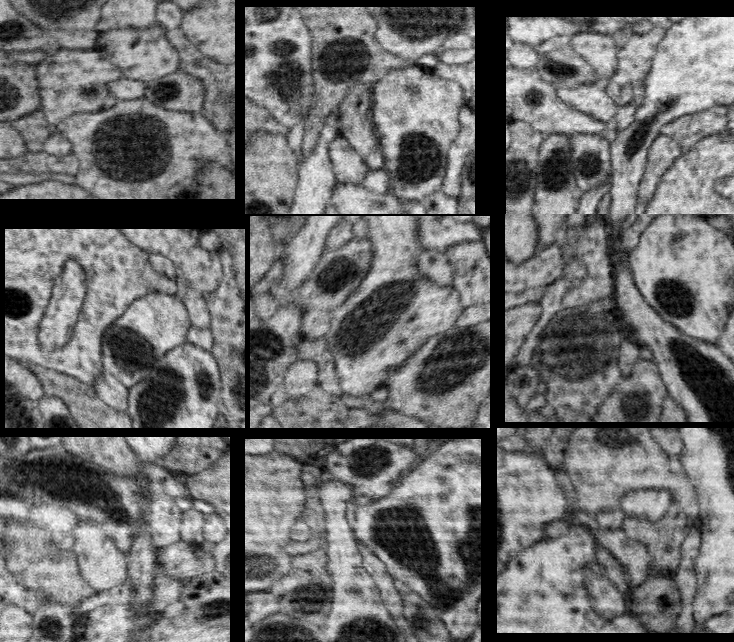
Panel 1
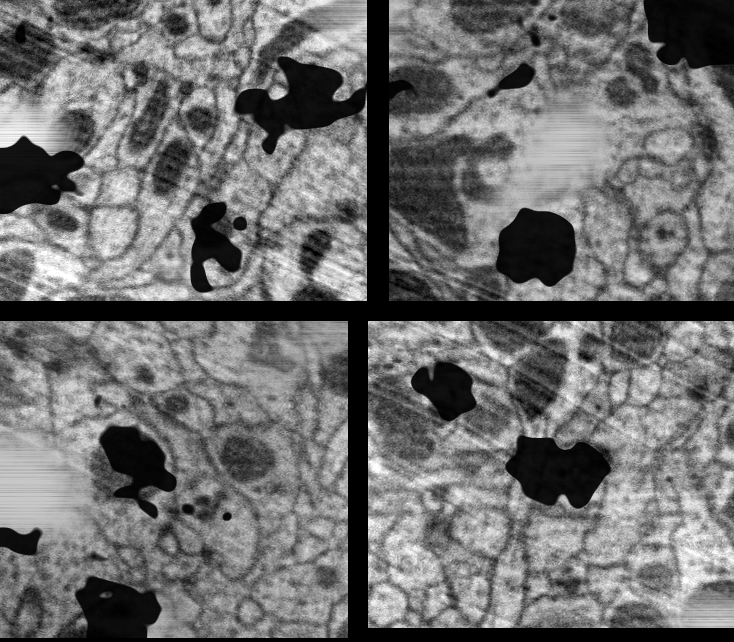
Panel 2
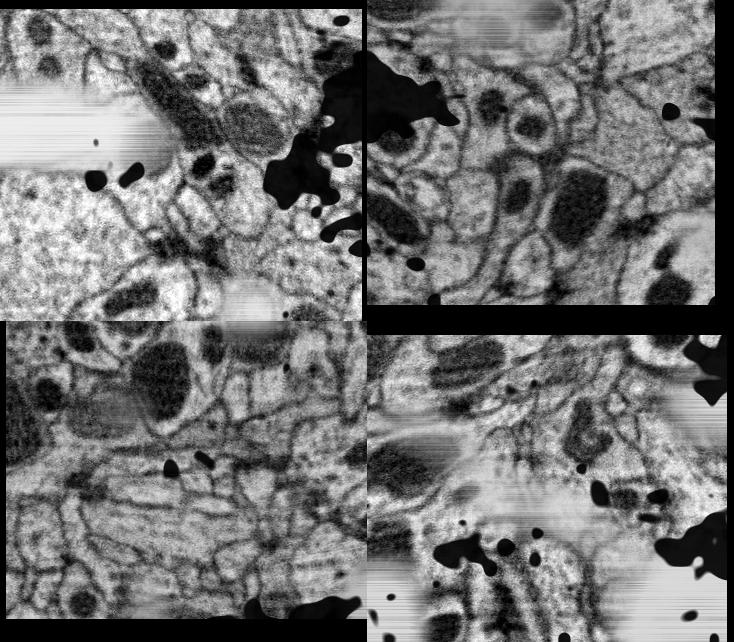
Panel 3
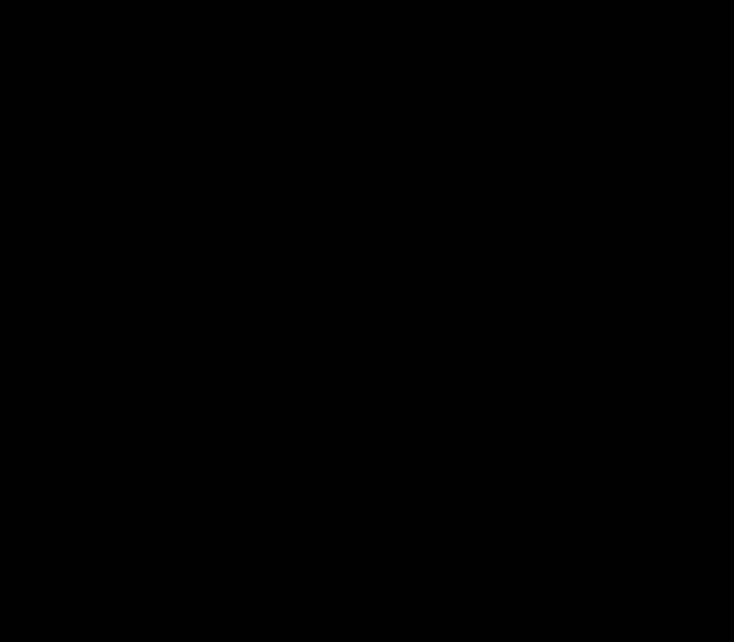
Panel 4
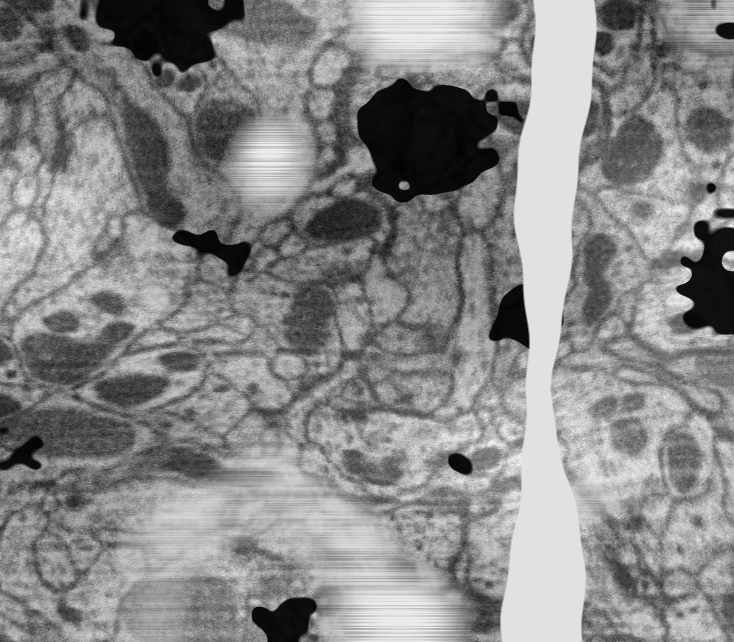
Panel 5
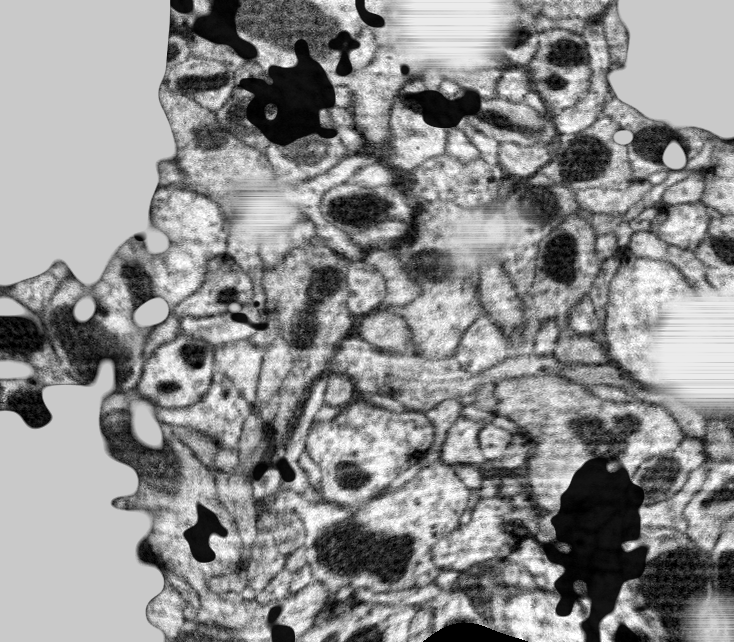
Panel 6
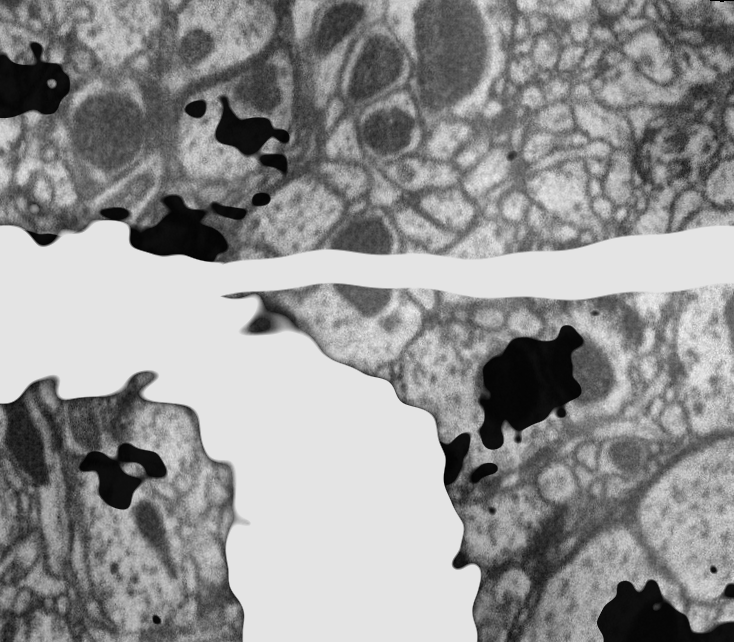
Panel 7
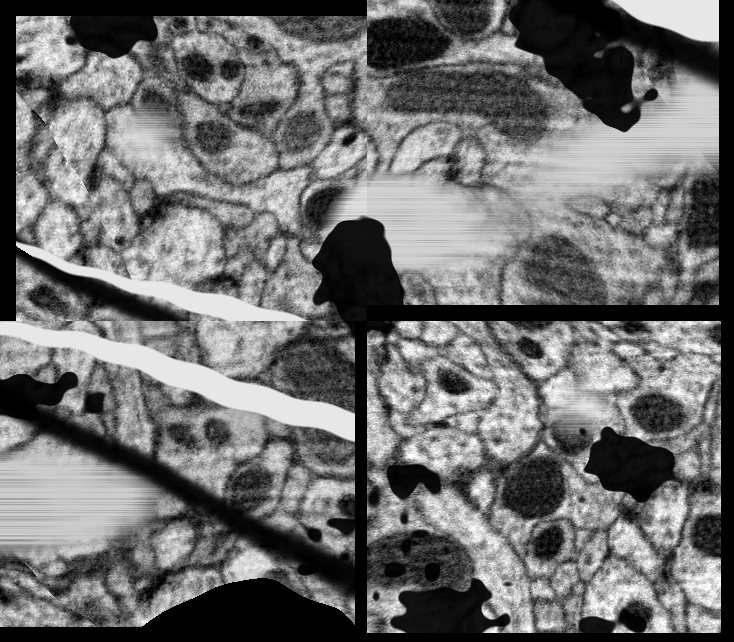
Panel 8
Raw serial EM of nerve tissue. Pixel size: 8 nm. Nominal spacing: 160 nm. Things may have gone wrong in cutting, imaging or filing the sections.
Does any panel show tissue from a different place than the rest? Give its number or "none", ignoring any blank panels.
7

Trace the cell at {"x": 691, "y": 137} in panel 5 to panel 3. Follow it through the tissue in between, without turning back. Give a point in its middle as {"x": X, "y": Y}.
{"x": 676, "y": 94}

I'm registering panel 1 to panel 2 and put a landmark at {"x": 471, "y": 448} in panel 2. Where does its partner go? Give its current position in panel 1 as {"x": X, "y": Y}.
{"x": 73, "y": 458}

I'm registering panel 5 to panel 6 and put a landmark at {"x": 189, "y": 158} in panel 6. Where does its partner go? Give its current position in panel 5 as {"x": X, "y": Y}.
{"x": 162, "y": 174}

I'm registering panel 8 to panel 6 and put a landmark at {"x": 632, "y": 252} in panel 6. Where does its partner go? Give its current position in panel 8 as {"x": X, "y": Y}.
{"x": 620, "y": 543}

